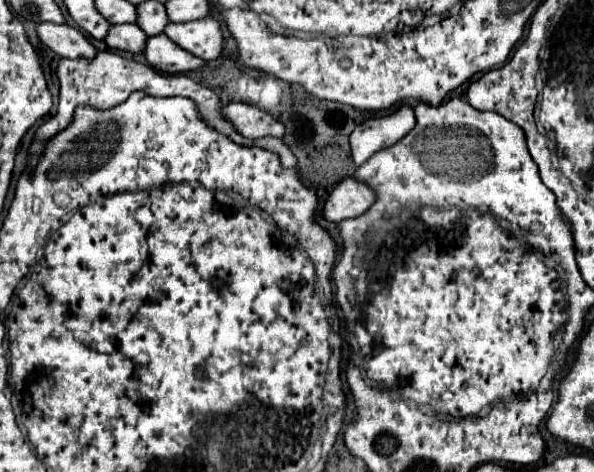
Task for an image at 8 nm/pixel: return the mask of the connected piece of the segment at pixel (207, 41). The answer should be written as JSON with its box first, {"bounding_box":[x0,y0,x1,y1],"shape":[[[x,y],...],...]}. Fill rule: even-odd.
{"bounding_box":[164,17,224,61],"shape":[[[204,17],[188,23],[170,23],[164,31],[182,49],[202,57],[204,61],[214,61],[224,51],[224,35],[218,19]]]}

